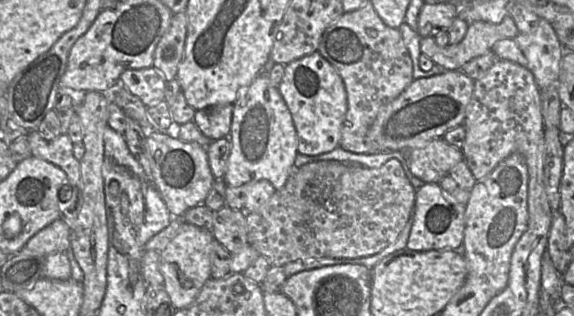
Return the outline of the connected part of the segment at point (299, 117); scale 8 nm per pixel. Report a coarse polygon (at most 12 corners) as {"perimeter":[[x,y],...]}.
{"perimeter":[[318,52],[278,85],[298,153],[339,147],[347,93]]}

